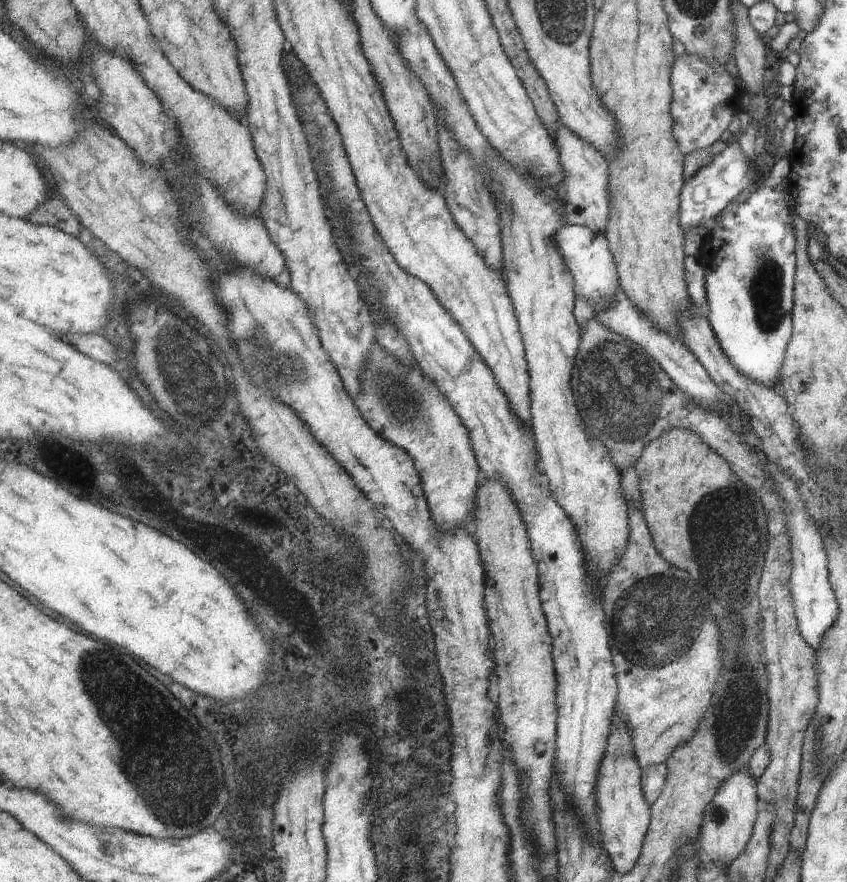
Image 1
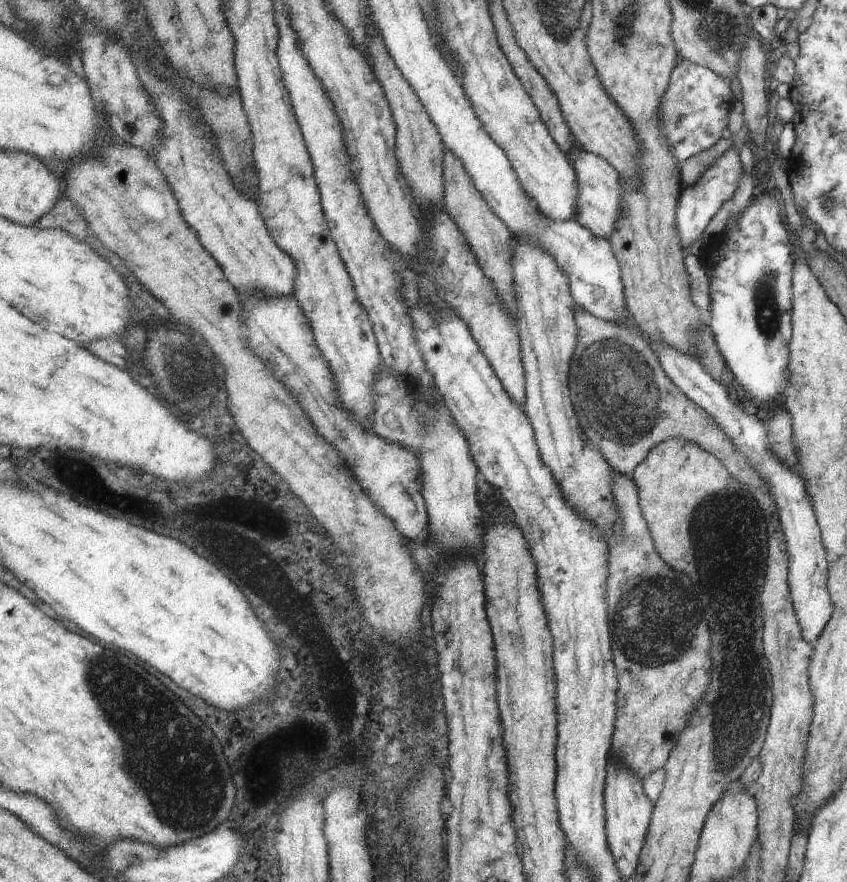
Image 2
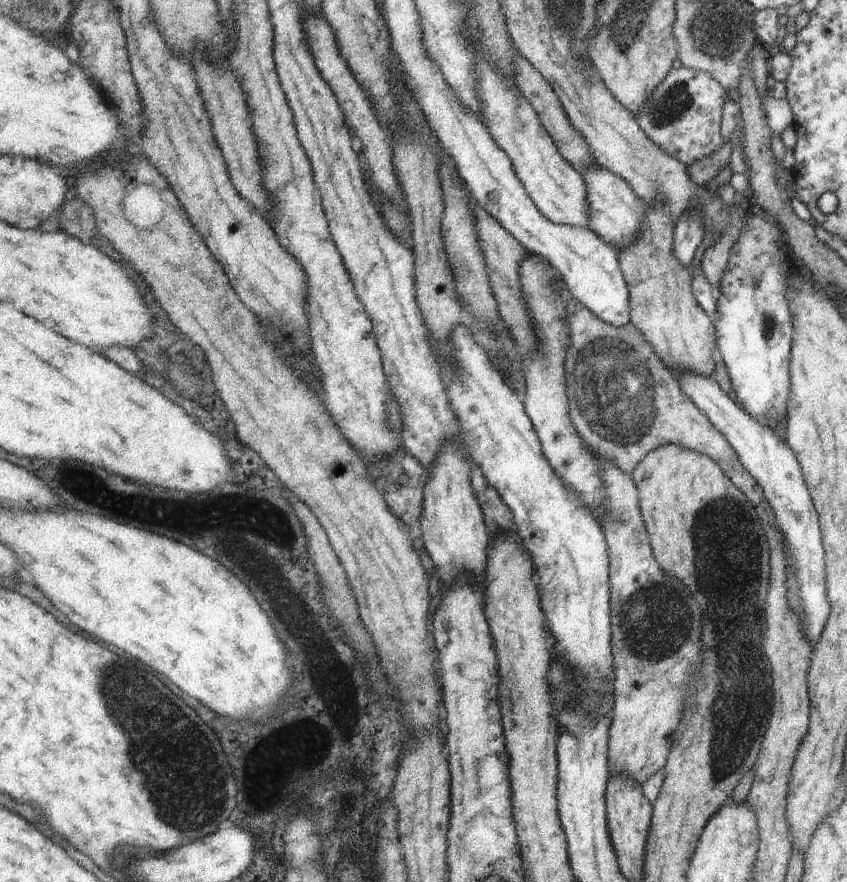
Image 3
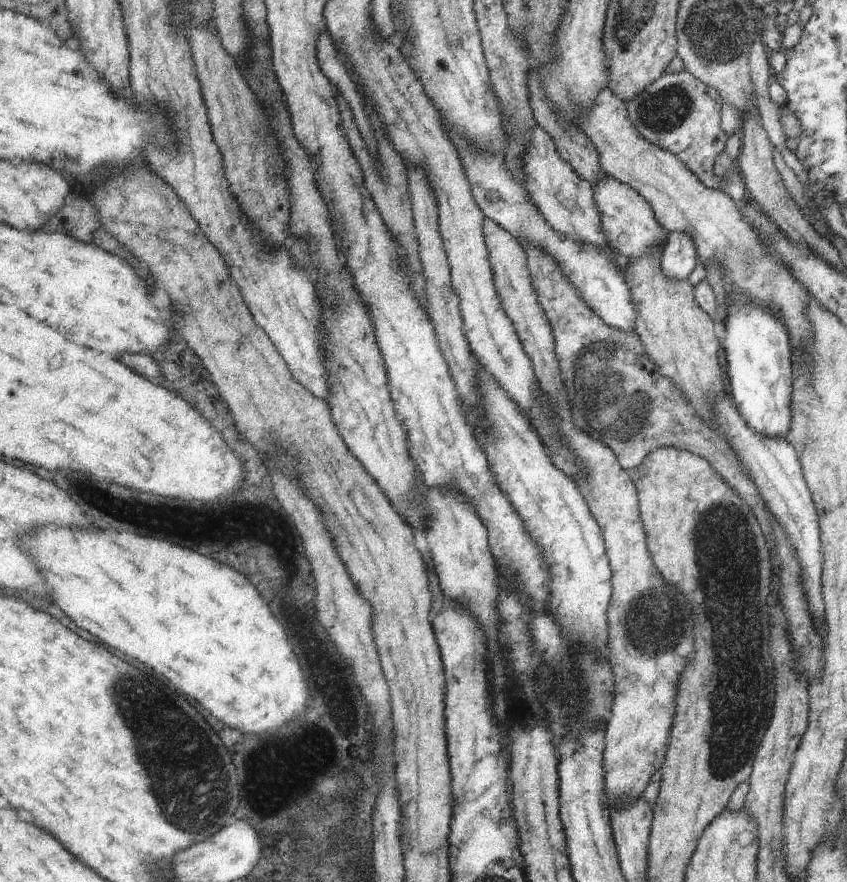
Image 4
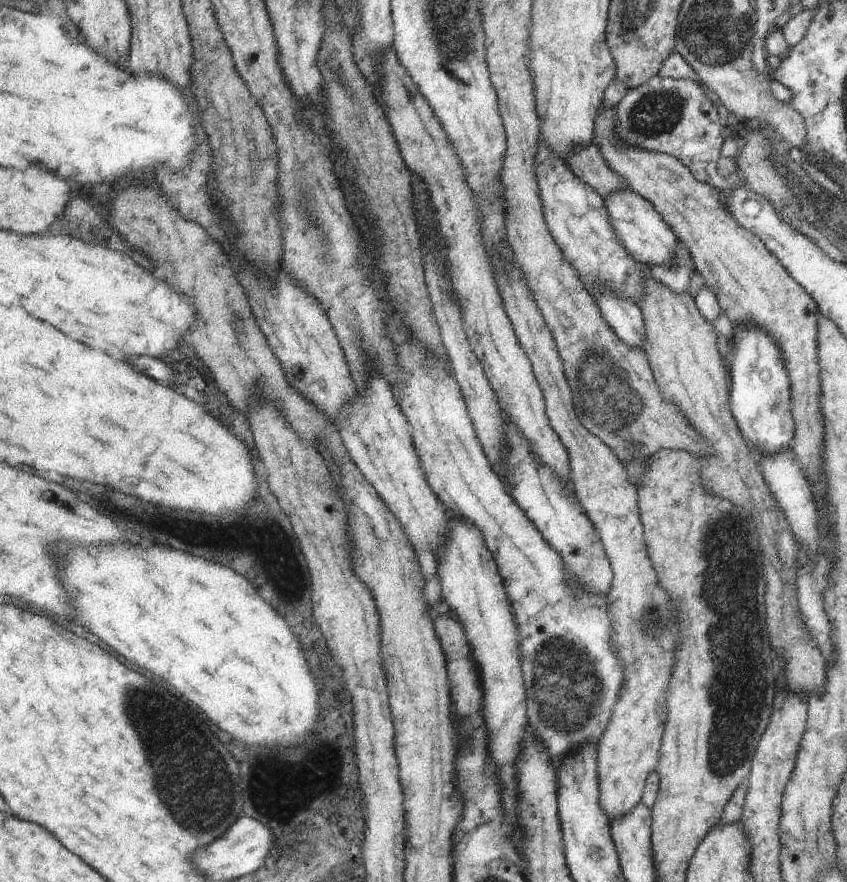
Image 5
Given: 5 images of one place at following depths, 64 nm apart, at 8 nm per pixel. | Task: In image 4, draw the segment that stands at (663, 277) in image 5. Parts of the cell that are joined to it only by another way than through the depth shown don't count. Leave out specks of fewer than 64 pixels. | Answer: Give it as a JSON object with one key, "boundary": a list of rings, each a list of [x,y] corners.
{"boundary":[[[671,232],[661,252],[661,272],[671,282],[687,282],[687,276],[695,268],[695,244],[689,236]]]}

